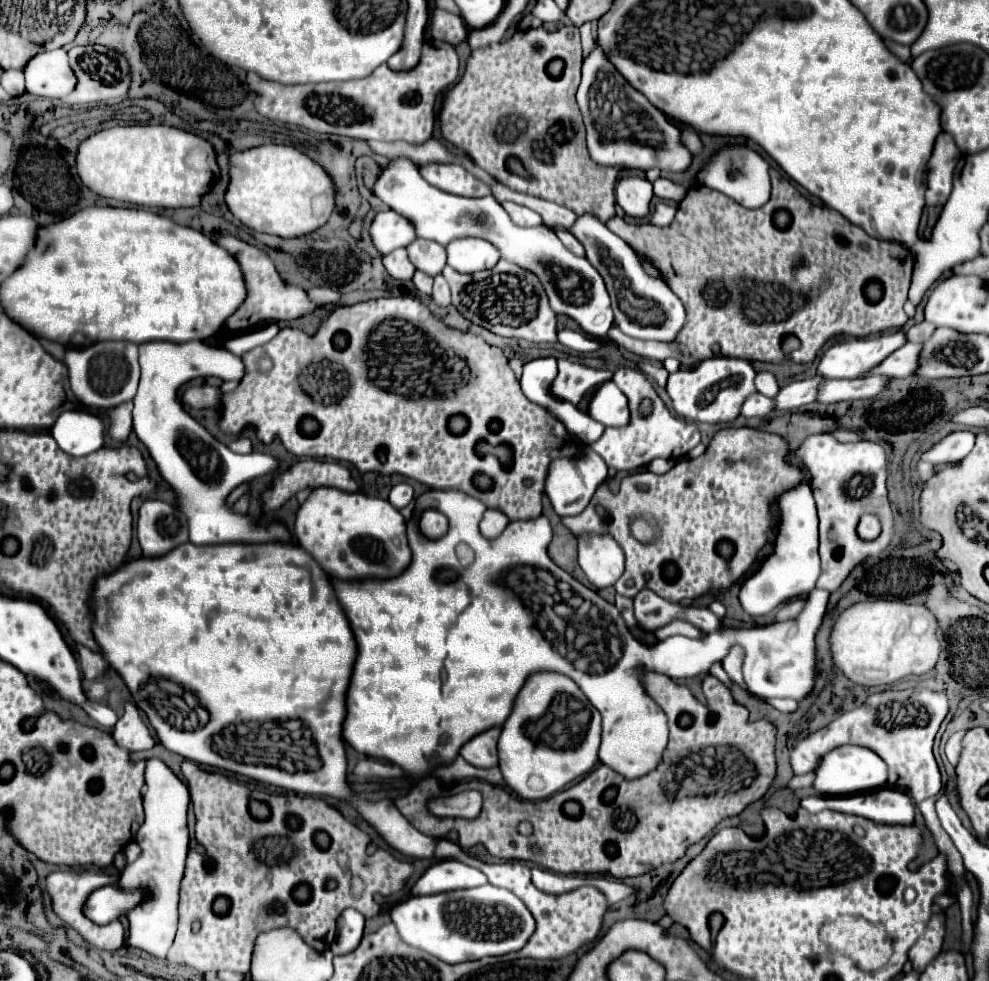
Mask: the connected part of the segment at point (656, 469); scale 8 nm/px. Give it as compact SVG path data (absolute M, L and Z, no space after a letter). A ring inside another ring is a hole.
M656 458L652 463L648 463L646 465L647 470L651 471L656 474L664 474L668 472L673 466L675 465L675 460L670 459L663 459L663 458Z

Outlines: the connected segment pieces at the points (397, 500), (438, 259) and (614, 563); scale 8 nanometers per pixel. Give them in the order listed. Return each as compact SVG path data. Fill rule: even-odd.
M398 483L398 485L394 485L392 491L390 491L390 497L388 497L388 501L390 501L396 509L406 507L412 499L414 499L414 489L412 489L408 483Z
M416 239L414 243L410 243L406 247L410 261L414 263L414 267L430 277L438 275L438 271L442 271L442 267L446 265L446 251L442 245L434 243L434 241L426 241L426 239Z
M582 535L578 563L596 589L612 587L624 571L624 553L608 535Z

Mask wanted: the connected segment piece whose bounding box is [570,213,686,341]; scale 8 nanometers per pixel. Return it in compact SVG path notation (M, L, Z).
M586 213L584 217L580 215L570 227L570 233L574 233L574 237L584 245L586 259L590 259L594 269L602 275L612 299L614 323L620 327L620 331L636 339L654 341L666 341L662 335L668 335L668 341L672 341L684 325L686 313L682 301L668 289L664 281L644 275L640 257L634 253L634 249L630 249L618 235L614 235L594 213Z

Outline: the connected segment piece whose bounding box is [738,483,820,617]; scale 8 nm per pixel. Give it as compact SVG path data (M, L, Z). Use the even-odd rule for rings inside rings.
M800 483L798 487L792 487L790 491L784 491L778 499L776 499L780 517L778 517L778 533L774 539L774 553L768 555L764 559L764 563L758 567L758 571L754 571L742 585L740 585L740 605L742 609L752 615L752 617L760 617L760 615L768 615L772 609L776 609L778 605L794 599L794 597L804 597L814 589L814 583L820 575L820 557L818 557L818 517L816 517L816 505L814 505L814 497L812 491L808 487L808 483Z

